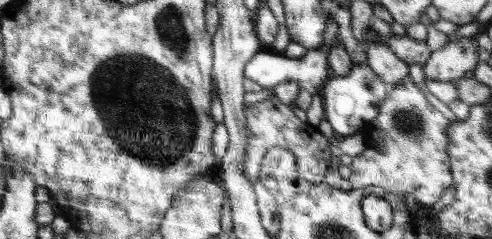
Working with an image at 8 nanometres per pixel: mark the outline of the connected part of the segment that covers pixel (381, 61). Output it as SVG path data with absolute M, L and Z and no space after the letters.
M369 40L367 43L367 63L389 88L409 78L409 69L400 57L381 40Z

